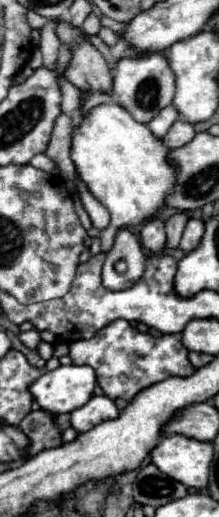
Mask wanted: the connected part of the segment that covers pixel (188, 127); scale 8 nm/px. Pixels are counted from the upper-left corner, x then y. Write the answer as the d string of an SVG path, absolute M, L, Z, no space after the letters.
M176 120L172 126L170 126L170 130L168 130L168 134L162 138L162 142L164 142L164 146L166 148L180 148L180 146L184 146L186 142L190 142L192 138L194 138L194 126L190 124L190 122L182 122L182 120Z

